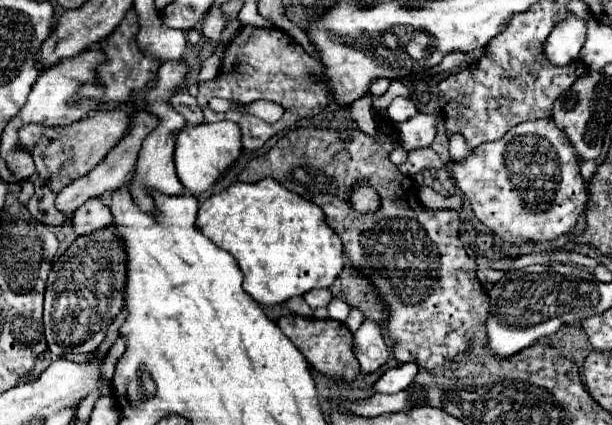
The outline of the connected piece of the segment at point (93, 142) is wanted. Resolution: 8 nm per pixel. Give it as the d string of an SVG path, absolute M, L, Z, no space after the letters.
M134 102L118 104L116 108L110 110L94 110L90 116L82 118L80 122L74 122L72 126L40 126L40 124L28 124L18 130L20 144L24 146L26 152L32 154L36 168L38 168L38 180L34 182L34 196L30 198L28 212L42 224L48 226L62 226L70 222L66 214L60 214L56 210L56 194L70 184L74 178L84 176L88 170L92 170L104 156L106 152L118 144L118 140L124 136L126 126L130 122L130 116L134 114L138 106Z

